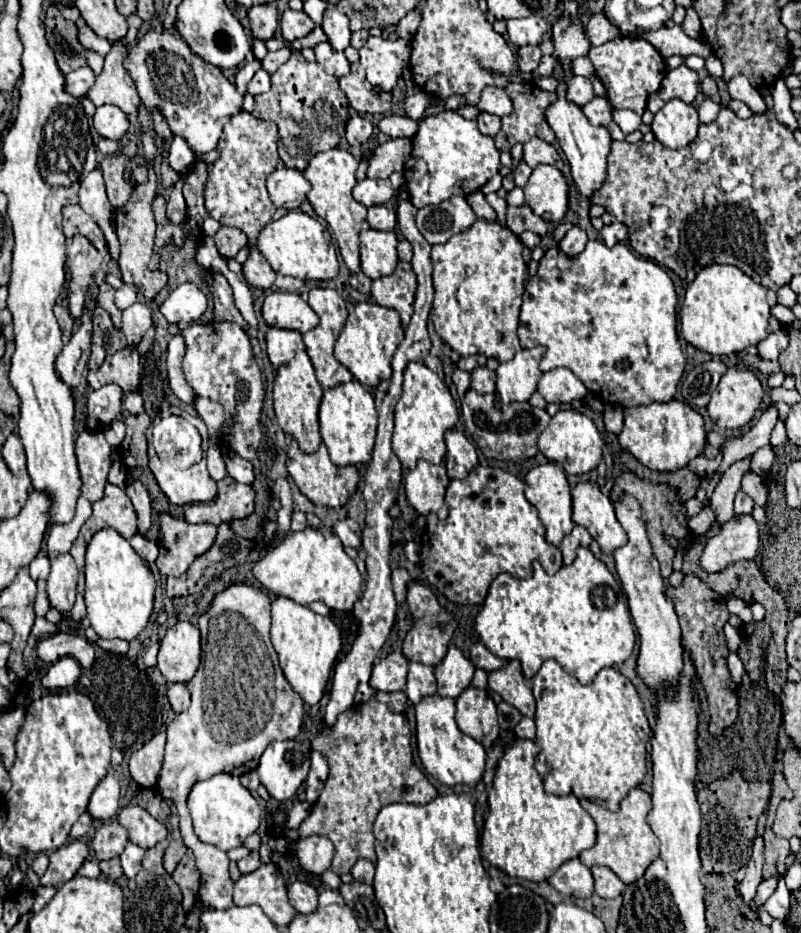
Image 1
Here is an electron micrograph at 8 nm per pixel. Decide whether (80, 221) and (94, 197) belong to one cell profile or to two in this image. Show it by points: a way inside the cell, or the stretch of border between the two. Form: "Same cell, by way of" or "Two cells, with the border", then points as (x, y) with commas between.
Two cells, with the border (79, 204), (84, 209), (84, 212), (87, 212), (92, 217), (92, 220), (97, 222), (98, 226), (102, 229), (107, 242), (108, 254)

